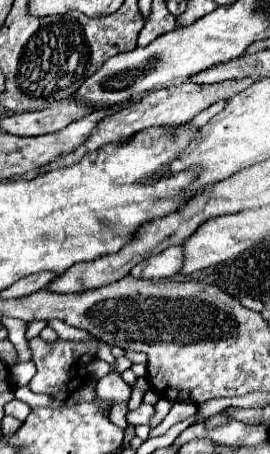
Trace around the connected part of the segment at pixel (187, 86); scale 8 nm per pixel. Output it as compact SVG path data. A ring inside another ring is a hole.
M252 78L230 80L230 82L222 82L222 84L210 84L210 86L184 82L184 84L178 84L178 86L166 86L162 90L156 90L154 94L146 94L146 98L134 102L134 106L126 106L126 108L118 110L116 114L106 116L96 126L96 130L88 136L90 140L86 144L80 144L78 148L74 148L74 152L58 156L54 162L48 162L38 172L42 174L42 172L48 172L48 170L54 170L54 168L60 168L60 166L70 166L70 164L78 162L78 158L82 158L84 154L94 152L94 150L102 148L104 144L118 144L122 140L132 138L134 134L138 134L142 130L148 130L148 128L154 128L154 126L180 126L180 124L186 124L194 114L198 114L198 110L204 110L204 106L210 106L216 100L228 100L234 94L238 94L240 90L246 90L246 86L250 86L250 84L254 84Z

